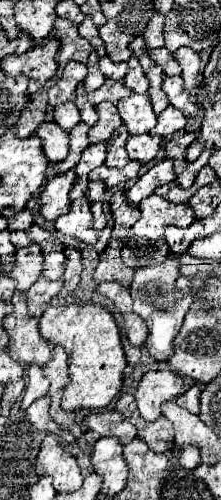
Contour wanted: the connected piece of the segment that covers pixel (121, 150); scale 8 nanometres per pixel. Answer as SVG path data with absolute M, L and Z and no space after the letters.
M121 124L121 126L113 132L113 136L111 136L111 140L109 140L107 160L105 160L107 166L111 166L111 168L123 168L123 166L129 162L129 156L127 156L127 150L125 150L127 138L129 138L127 126Z

